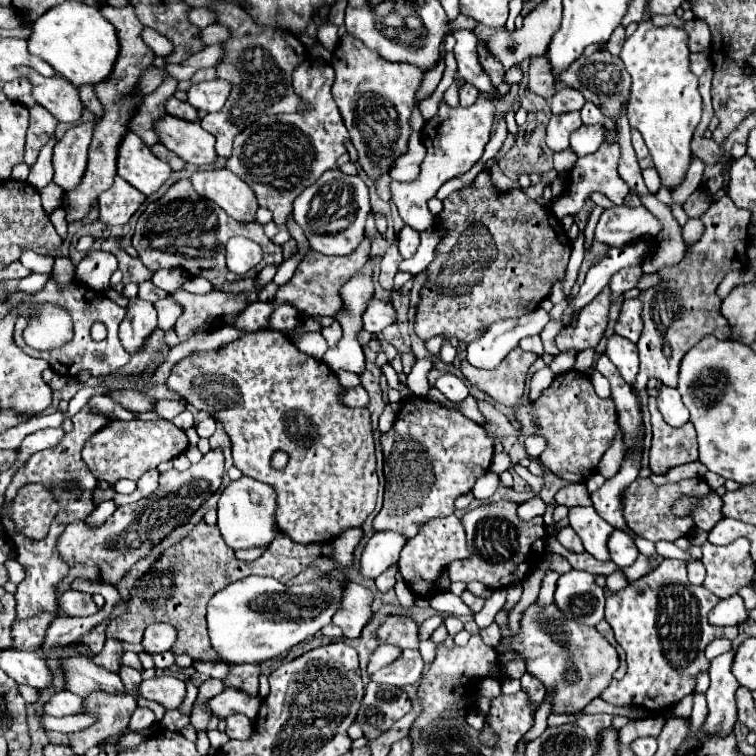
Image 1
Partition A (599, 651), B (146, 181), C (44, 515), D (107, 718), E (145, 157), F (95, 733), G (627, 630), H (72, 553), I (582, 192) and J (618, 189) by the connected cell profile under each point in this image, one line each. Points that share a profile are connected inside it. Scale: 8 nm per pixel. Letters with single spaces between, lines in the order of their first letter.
A
B E
C
D F
G
H
I J

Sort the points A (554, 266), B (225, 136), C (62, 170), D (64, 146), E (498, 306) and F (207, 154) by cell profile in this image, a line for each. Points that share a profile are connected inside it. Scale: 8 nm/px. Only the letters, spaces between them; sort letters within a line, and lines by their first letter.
A E
B
C D
F

